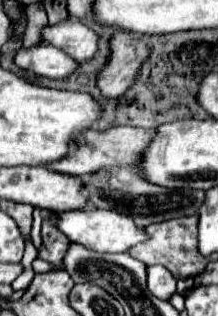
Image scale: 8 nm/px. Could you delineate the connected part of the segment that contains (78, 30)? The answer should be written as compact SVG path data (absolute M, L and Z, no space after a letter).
M67 19L59 25L43 29L43 43L57 45L65 53L73 53L77 61L89 61L97 53L99 35L77 19Z

